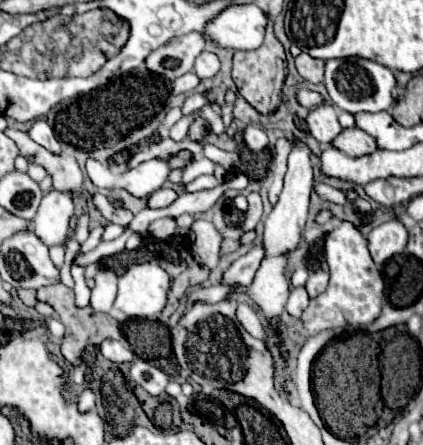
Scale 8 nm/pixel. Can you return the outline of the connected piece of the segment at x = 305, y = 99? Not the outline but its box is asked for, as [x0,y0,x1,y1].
[295,90,325,108]

